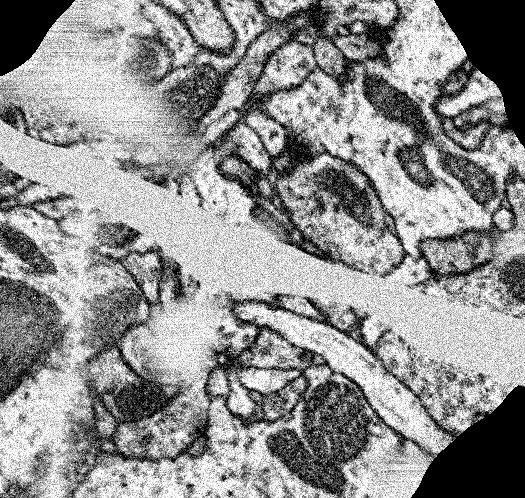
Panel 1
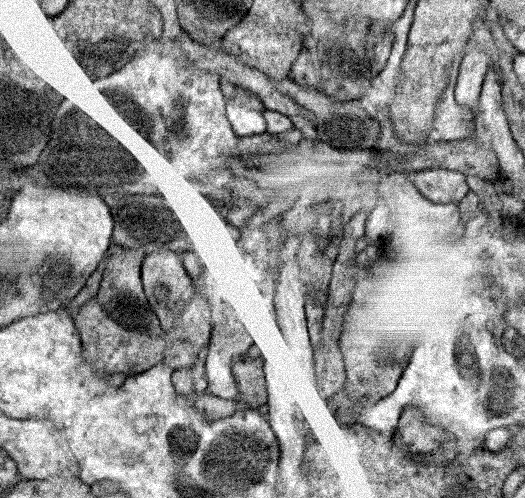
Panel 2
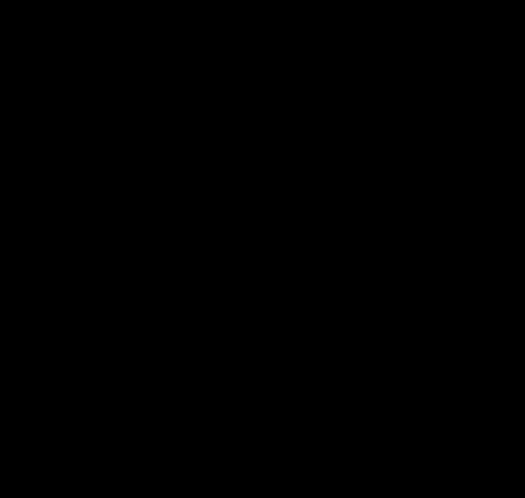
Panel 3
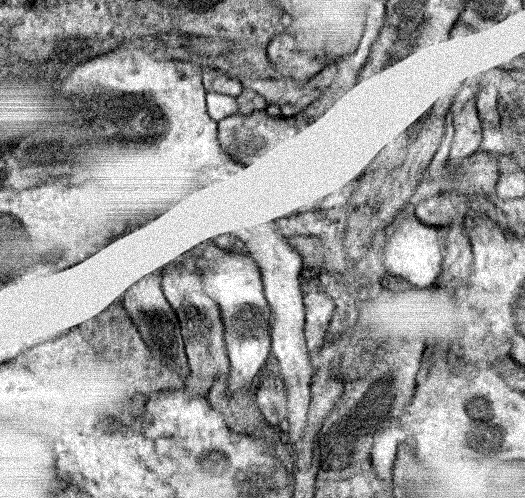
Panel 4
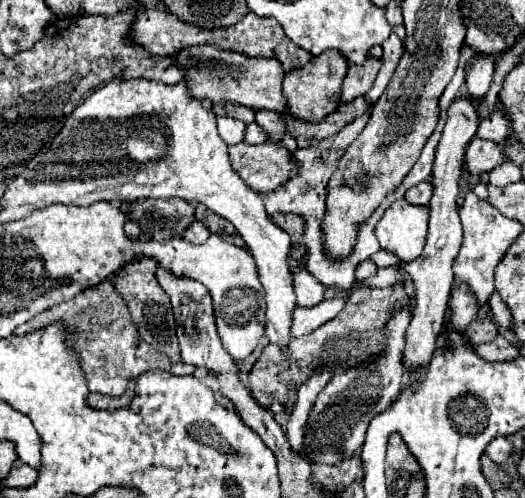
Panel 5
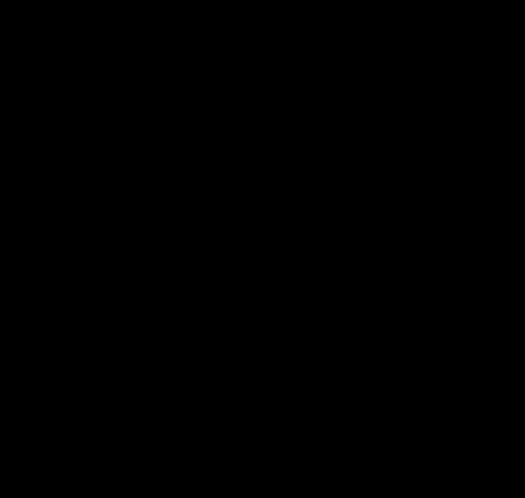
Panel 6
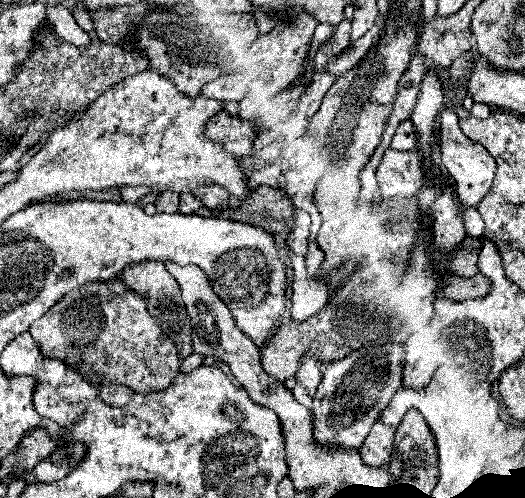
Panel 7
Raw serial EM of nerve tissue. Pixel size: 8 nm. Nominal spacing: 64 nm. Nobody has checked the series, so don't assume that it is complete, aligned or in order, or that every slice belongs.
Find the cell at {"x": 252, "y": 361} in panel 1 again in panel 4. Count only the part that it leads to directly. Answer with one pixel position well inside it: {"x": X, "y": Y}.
{"x": 272, "y": 398}

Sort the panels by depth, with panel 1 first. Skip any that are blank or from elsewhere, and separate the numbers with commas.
1, 2, 4, 5, 7

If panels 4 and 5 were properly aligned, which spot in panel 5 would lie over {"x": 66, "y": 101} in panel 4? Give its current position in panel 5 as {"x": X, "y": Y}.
{"x": 77, "y": 123}

